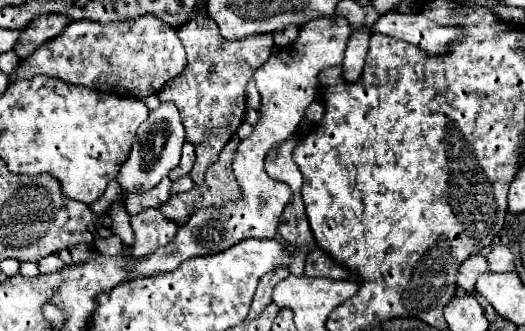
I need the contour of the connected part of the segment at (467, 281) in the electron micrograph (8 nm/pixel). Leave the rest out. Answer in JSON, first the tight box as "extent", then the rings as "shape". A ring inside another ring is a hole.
{"extent":[458,254,490,294],"shape":[[[476,254],[476,256],[470,256],[462,266],[460,266],[460,272],[458,272],[458,288],[464,290],[466,294],[474,294],[476,292],[476,280],[480,274],[484,272],[490,272],[490,266],[486,262],[486,258],[482,254]]]}

